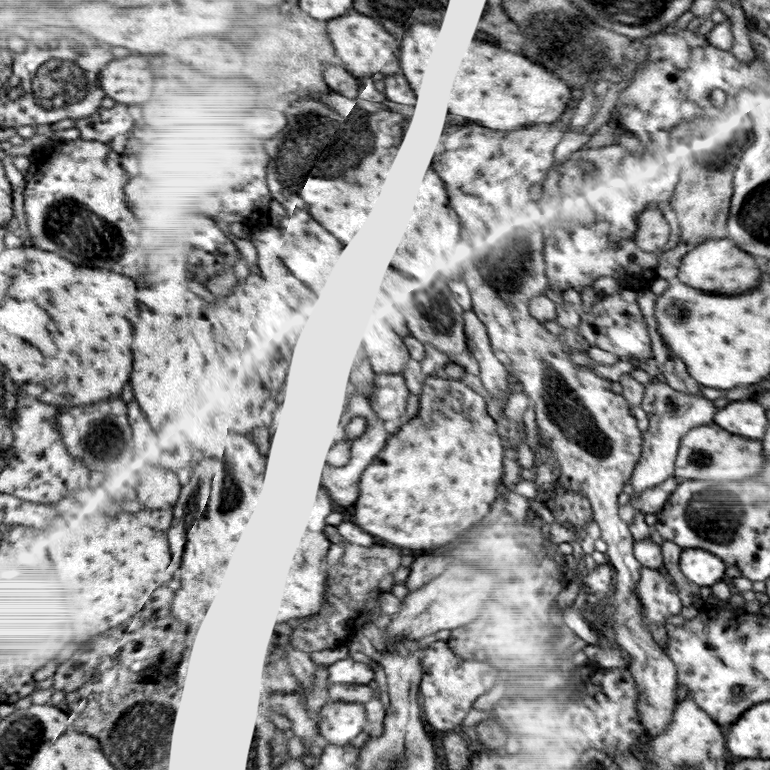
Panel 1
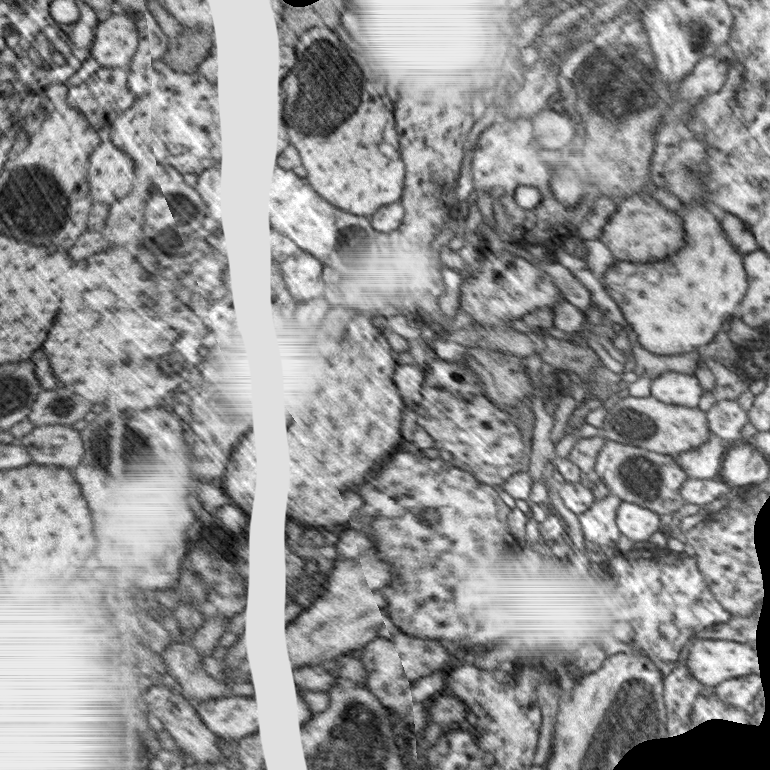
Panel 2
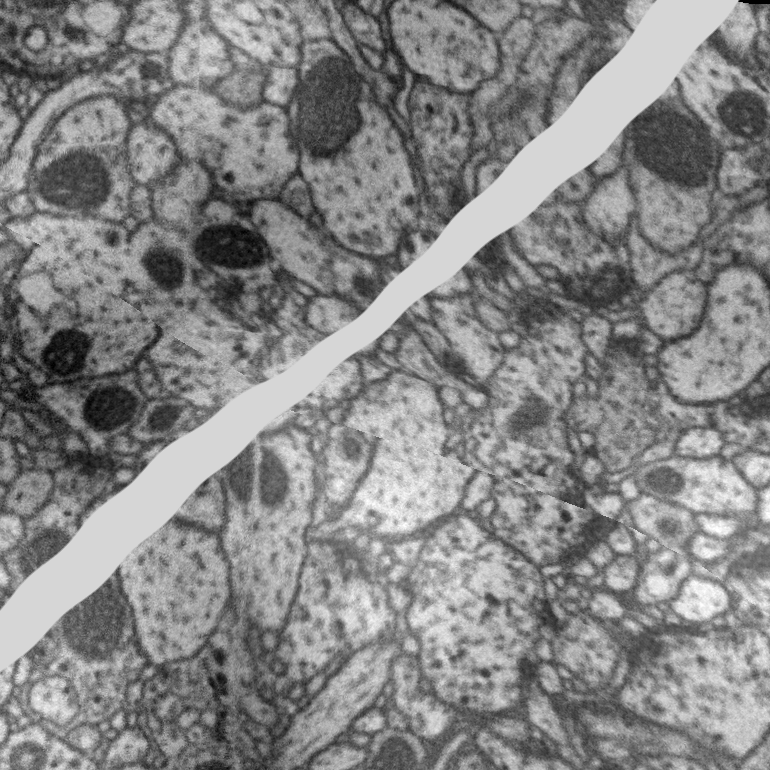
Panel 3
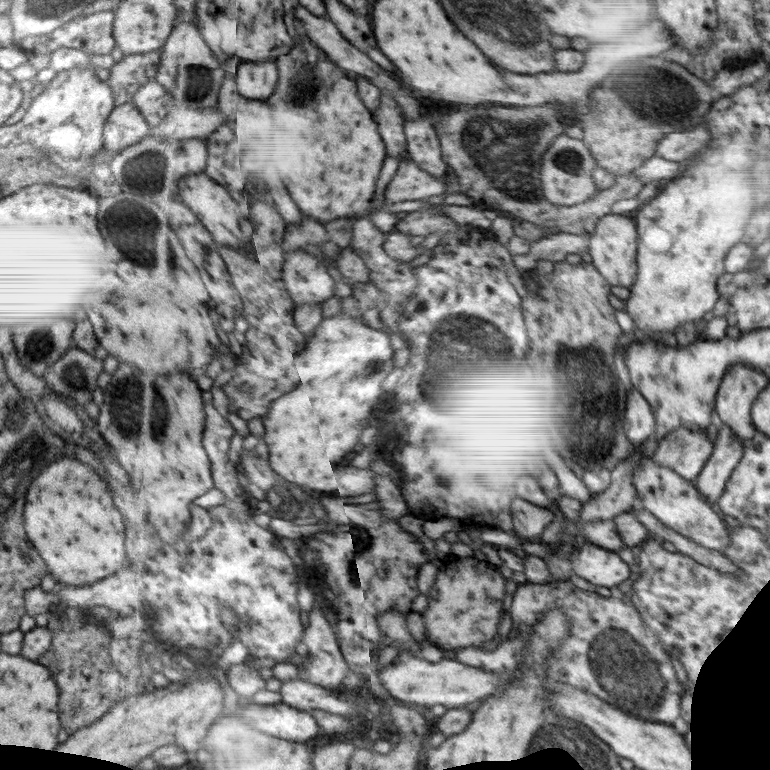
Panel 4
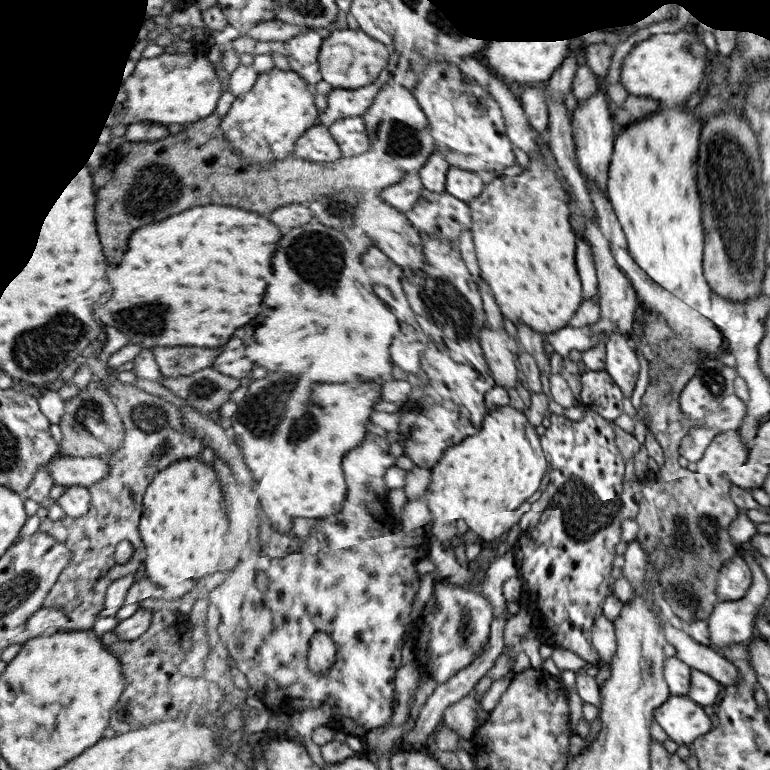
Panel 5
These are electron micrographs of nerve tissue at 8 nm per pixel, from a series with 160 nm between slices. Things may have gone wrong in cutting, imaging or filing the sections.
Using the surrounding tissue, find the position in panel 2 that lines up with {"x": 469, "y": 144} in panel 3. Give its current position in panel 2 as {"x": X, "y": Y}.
{"x": 457, "y": 123}

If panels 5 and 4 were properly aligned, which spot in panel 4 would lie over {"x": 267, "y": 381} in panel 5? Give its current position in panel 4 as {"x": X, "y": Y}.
{"x": 118, "y": 360}

